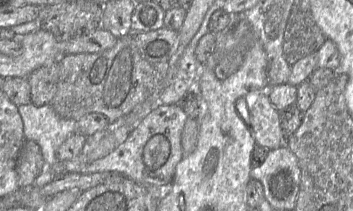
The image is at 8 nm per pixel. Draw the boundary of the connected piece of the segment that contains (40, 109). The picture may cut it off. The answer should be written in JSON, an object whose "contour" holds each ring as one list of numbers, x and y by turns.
{"contour":[[32,103,17,106,18,112,23,121,25,140,35,141,41,149,42,156,46,163,46,168,52,169,55,175,63,174,61,162,58,161,56,153,59,146,76,131,76,121,63,119,54,111,51,104,35,106]]}

